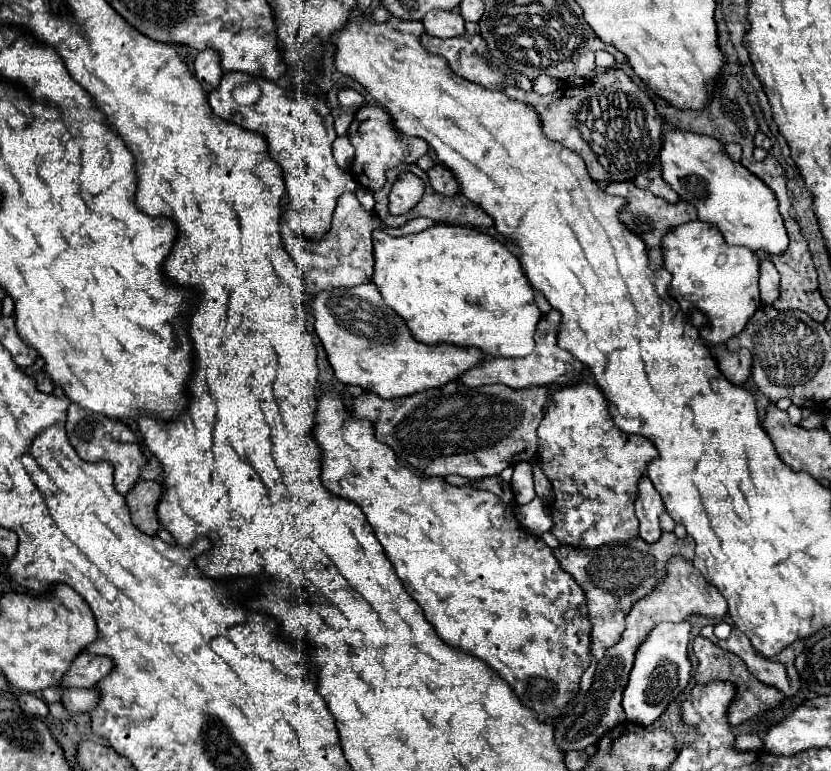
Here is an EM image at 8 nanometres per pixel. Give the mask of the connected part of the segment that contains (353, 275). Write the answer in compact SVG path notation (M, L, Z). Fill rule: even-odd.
M343 193L337 201L337 209L333 213L333 225L331 231L321 241L307 241L301 233L293 233L283 217L281 223L281 237L287 251L293 255L297 267L303 271L303 283L305 293L309 297L315 297L317 293L325 289L337 289L337 287L353 287L371 281L373 277L373 243L371 243L371 231L383 229L386 233L395 237L421 232L434 222L429 218L416 218L399 228L387 227L377 217L367 213L361 203L357 201L355 193Z

